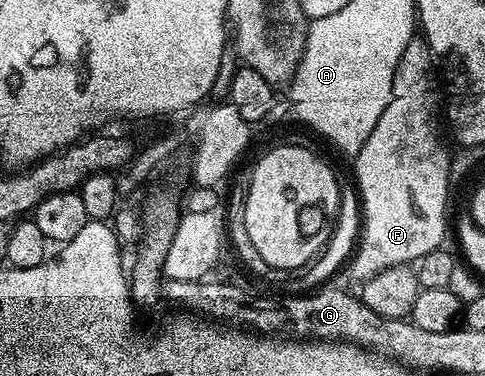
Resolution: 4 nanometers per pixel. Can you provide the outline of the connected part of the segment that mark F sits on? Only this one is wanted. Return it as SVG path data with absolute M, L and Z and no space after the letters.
M414 36L410 40L410 44L406 44L406 52L402 52L402 60L398 60L398 68L394 72L394 84L392 85L392 98L386 104L386 112L382 112L382 116L378 116L378 124L374 124L374 132L370 132L370 136L366 140L366 144L362 144L362 148L354 155L356 162L356 182L358 187L359 201L362 203L362 229L359 231L358 245L355 247L354 257L351 259L352 274L359 280L367 280L372 278L378 272L382 272L391 266L403 266L405 264L415 264L419 262L422 256L426 256L426 252L441 249L444 238L444 217L450 214L450 191L449 191L449 161L450 150L444 147L444 138L440 135L440 122L442 126L442 94L436 91L436 78L438 82L438 70L434 65L434 59L431 50L428 48L427 42L423 37Z

